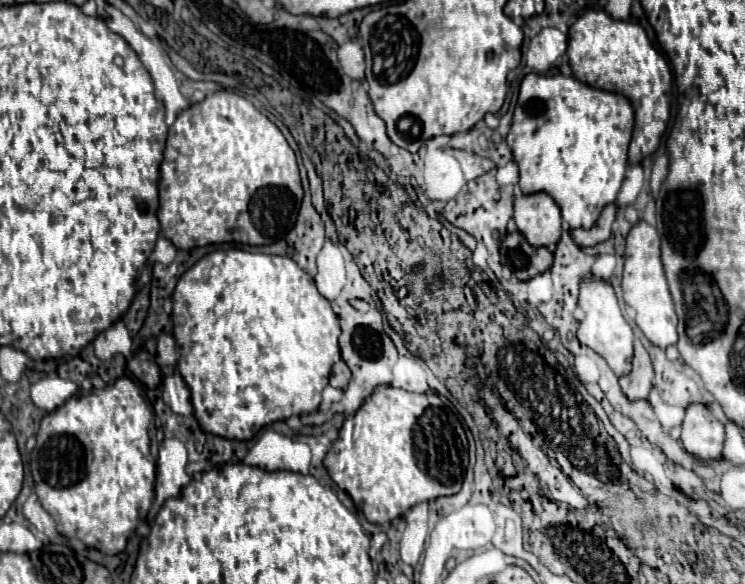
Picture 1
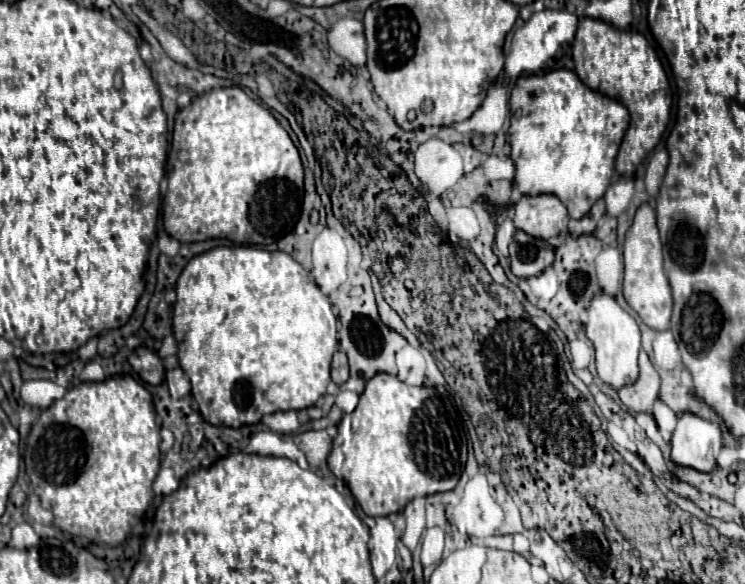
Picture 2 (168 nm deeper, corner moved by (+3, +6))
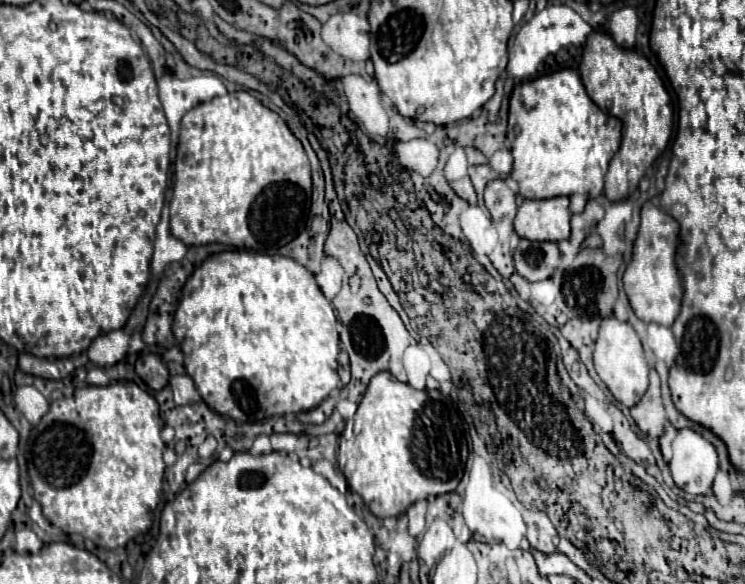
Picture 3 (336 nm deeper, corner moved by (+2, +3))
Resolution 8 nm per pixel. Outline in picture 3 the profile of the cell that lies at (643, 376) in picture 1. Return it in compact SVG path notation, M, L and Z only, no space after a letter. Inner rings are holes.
M651 369L649 375L649 389L641 397L639 405L631 409L631 417L637 423L639 431L659 439L665 427L665 409L661 401L661 389L659 389L659 375L655 369Z

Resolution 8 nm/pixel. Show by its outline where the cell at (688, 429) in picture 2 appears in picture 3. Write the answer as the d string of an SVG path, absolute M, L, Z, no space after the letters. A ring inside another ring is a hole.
M681 429L671 443L673 457L669 463L673 481L685 493L711 493L713 477L719 469L715 447L691 429Z

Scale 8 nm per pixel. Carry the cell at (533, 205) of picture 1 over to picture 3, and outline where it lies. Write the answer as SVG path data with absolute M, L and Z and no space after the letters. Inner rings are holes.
M569 197L523 201L515 217L515 231L529 241L569 239Z

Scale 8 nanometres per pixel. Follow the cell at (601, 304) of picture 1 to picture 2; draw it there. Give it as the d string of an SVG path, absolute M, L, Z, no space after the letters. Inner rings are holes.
M602 292L596 294L588 306L588 322L586 322L586 336L596 348L596 368L598 378L612 388L620 388L632 384L638 378L638 352L640 352L640 330L634 318L622 310L616 300Z

